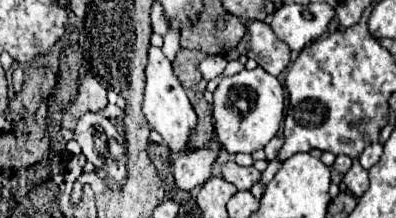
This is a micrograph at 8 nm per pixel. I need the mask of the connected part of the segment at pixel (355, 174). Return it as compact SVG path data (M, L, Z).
M358 161L352 163L352 169L342 177L342 183L346 185L346 189L356 195L356 197L362 197L364 191L368 189L368 173L360 167Z

